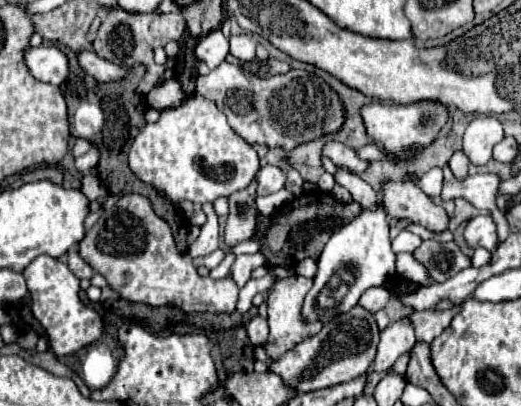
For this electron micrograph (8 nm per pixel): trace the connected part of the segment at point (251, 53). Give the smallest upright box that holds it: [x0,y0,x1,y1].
[229,34,256,62]

